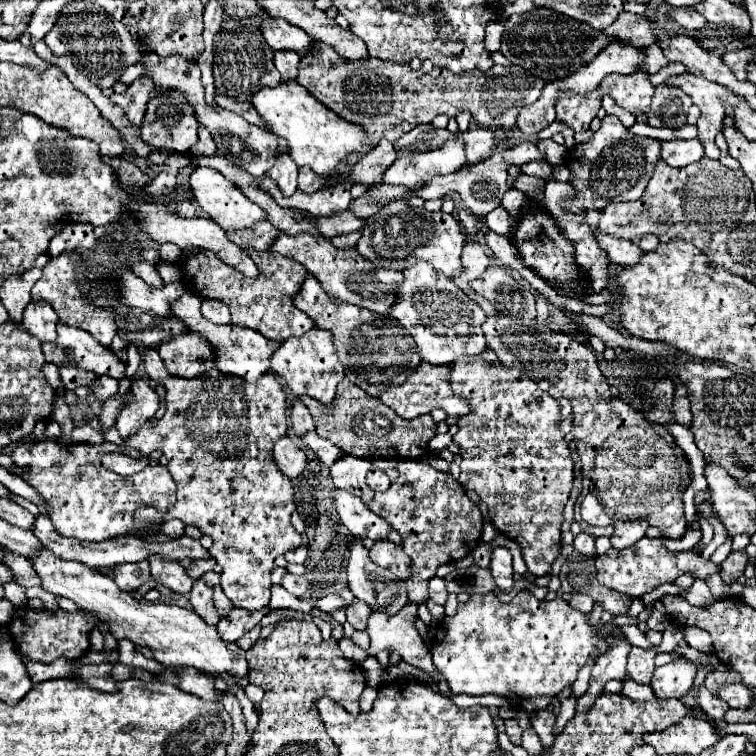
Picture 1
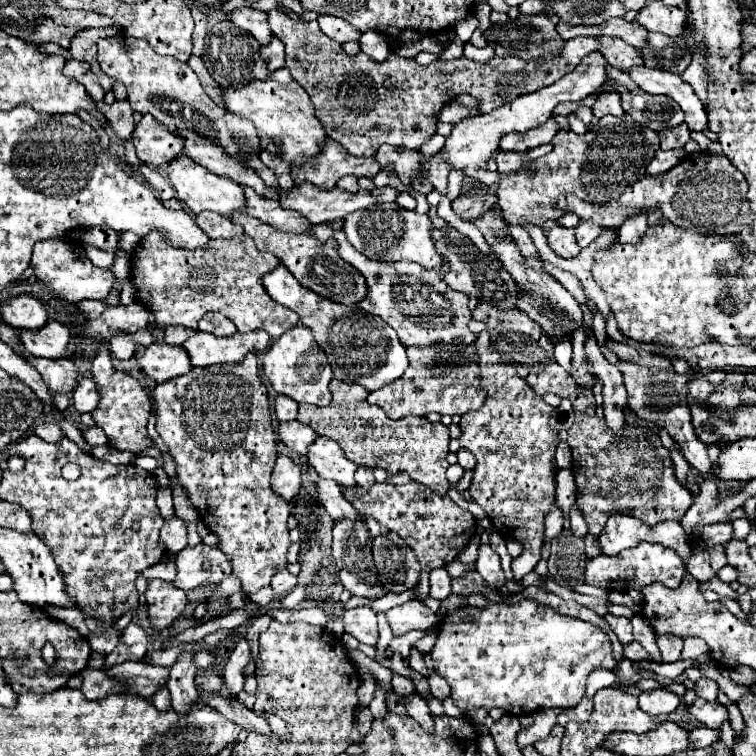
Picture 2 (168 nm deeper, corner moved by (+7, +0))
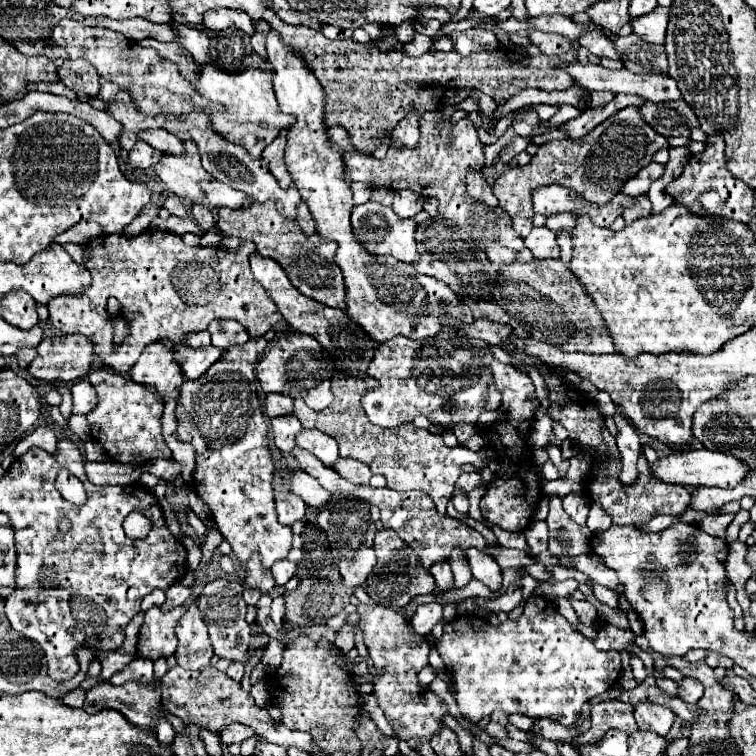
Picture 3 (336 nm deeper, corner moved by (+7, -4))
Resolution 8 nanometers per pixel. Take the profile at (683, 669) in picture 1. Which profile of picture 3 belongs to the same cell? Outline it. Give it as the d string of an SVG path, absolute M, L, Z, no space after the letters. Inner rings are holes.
M639 703L635 707L635 721L641 731L651 731L659 737L665 737L673 725L673 711L655 703Z

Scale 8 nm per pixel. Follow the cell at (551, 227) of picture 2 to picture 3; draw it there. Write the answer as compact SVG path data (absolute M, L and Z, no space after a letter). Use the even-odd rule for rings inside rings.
M533 227L529 237L525 237L525 245L533 253L535 259L559 259L557 235L547 227Z

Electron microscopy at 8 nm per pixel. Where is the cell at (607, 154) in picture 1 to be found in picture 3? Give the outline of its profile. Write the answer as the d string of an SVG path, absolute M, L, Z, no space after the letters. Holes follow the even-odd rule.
M637 107L621 109L619 113L605 119L591 133L575 141L549 141L539 145L537 155L525 167L509 167L501 173L501 177L493 185L493 193L499 199L499 207L505 209L513 219L513 229L527 237L533 224L533 207L531 207L531 191L541 185L563 185L579 193L591 203L605 205L613 199L623 183L633 177L641 167L651 163L655 151L667 147L667 139L653 131L651 125L645 123Z

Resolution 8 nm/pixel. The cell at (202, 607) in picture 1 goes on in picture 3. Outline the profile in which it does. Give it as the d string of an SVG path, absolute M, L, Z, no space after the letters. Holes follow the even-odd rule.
M253 553L253 557L247 561L245 587L255 587L255 589L261 589L261 591L269 591L269 589L275 587L273 573L271 573L271 569L261 565L259 553Z

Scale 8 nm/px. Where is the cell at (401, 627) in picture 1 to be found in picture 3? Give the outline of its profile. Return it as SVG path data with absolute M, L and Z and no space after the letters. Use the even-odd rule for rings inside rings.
M425 603L425 605L419 605L415 617L409 623L419 635L427 635L427 633L431 633L433 625L439 623L441 619L443 619L443 605Z

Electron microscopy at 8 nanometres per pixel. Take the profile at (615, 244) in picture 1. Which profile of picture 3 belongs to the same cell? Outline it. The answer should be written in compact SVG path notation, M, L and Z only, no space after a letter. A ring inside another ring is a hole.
M559 213L559 215L553 215L553 217L547 217L545 221L545 227L551 229L551 231L571 231L575 227L575 215L573 213Z

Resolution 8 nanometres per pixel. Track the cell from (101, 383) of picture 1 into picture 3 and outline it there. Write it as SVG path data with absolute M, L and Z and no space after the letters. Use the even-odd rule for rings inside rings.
M87 379L77 381L71 387L71 395L73 395L73 413L77 415L87 415L97 405L97 393Z

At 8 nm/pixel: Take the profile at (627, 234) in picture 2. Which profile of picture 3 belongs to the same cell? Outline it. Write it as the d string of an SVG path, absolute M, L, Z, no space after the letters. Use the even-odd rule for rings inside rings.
M647 195L635 197L635 203L623 211L625 223L631 223L631 221L641 219L641 217L649 217L649 215L651 215L651 201L647 199Z

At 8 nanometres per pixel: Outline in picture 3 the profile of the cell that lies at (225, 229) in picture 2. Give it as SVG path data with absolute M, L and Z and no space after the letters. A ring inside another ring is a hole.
M197 201L197 203L191 205L191 215L193 215L193 221L195 221L203 231L215 229L215 217L213 217L211 209L207 209L201 201Z

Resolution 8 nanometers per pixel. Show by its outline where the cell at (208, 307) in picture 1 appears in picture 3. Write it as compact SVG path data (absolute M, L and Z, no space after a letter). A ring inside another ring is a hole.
M233 319L213 321L207 331L211 333L213 345L219 347L219 349L227 349L227 347L233 347L233 345L243 345L251 339L249 333L245 331L245 327L239 325L237 321L233 321Z

